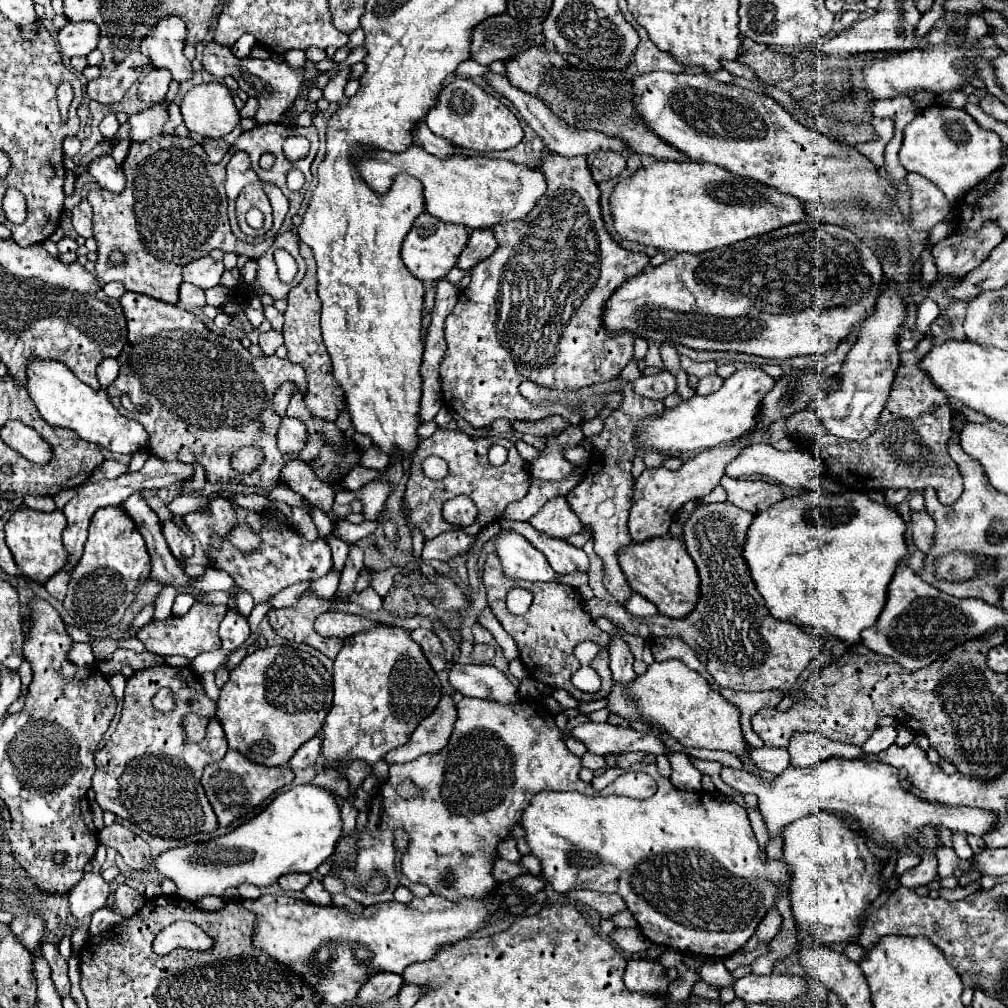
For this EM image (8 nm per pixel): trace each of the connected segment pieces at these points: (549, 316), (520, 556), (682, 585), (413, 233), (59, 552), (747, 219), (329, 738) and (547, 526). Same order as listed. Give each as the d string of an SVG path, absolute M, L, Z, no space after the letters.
M550 153L546 159L542 159L540 171L546 175L546 181L548 181L548 191L544 193L542 201L522 221L510 221L510 223L500 223L500 225L492 227L496 241L498 241L498 249L486 261L480 261L470 271L470 285L464 291L460 291L460 299L456 303L456 309L446 317L446 323L444 323L446 355L440 361L442 397L444 397L444 403L446 403L448 409L452 409L460 417L464 417L476 429L488 427L494 419L500 419L500 417L508 417L510 421L540 421L540 419L546 419L550 415L542 407L534 407L530 401L520 397L518 385L524 379L534 381L540 387L550 387L550 389L560 389L560 391L576 391L576 389L582 389L582 387L590 387L590 385L598 385L598 383L606 383L606 381L614 379L628 365L628 361L634 355L634 351L632 351L634 349L634 337L630 333L622 333L622 335L606 333L606 329L602 327L602 309L604 309L608 297L616 291L618 285L622 285L626 279L634 277L636 273L644 271L644 267L650 263L650 257L646 257L646 253L622 249L618 245L618 241L612 239L610 233L606 231L602 211L600 211L600 189L594 183L594 179L590 177L586 157L566 159L566 157L558 157L558 155Z
M502 531L496 537L496 553L502 561L506 577L524 579L524 581L554 581L566 583L570 587L578 587L588 583L586 573L560 575L556 573L542 551L532 547L522 535Z
M656 537L654 541L644 541L642 545L632 545L622 549L618 553L618 561L622 565L622 571L632 587L634 593L640 593L648 601L652 601L658 611L666 617L680 619L692 613L700 599L700 575L690 559L684 541L680 539L660 539Z
M424 211L414 221L410 233L406 235L406 239L402 243L402 261L406 263L406 267L410 269L410 273L414 277L418 277L424 283L432 283L432 281L442 279L456 265L458 255L462 253L466 243L468 243L466 227L438 221L438 217L432 217L430 213Z
M18 509L10 515L10 519L4 525L6 533L6 545L10 547L16 565L24 575L28 575L32 581L46 583L48 577L64 569L68 563L68 551L62 543L62 531L66 529L66 517L62 511L52 511L52 513L42 513L36 509Z
M690 159L656 161L648 167L638 169L632 177L616 185L610 197L610 207L614 215L614 227L622 237L644 245L652 245L660 251L676 251L676 253L682 251L704 253L714 247L732 245L736 241L744 241L748 237L804 221L808 217L804 205L788 193L780 193L770 185L762 185L760 181L750 181L746 177L726 173L726 169L718 169L716 165L706 165Z
M388 625L356 633L344 641L334 661L332 689L332 709L322 727L326 763L330 759L380 761L388 751L410 739L412 731L434 711L442 697L440 681L422 649L410 641L410 631Z
M564 497L550 499L534 517L528 519L528 523L534 529L548 533L550 537L558 537L558 539L584 531L584 525L574 515L574 511L570 509L570 505L566 503Z

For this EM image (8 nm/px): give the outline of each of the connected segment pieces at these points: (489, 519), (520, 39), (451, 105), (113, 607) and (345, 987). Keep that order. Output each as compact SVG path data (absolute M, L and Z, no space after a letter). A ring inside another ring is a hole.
M436 429L436 433L428 439L422 439L420 445L418 445L418 451L414 453L414 459L412 459L412 475L408 479L408 485L406 485L406 493L404 493L404 503L408 505L410 513L404 515L406 517L406 523L410 527L410 531L416 527L424 533L424 539L434 539L438 537L440 533L444 531L452 531L456 529L454 525L446 523L444 517L442 517L442 505L452 499L452 497L458 497L458 495L466 495L470 497L476 507L478 507L478 519L474 525L470 527L464 527L462 531L466 535L478 535L480 529L484 529L486 525L502 519L504 515L504 509L508 507L508 503L512 501L518 501L522 499L526 493L528 493L528 487L530 487L530 463L526 459L522 459L518 455L518 449L516 445L506 439L506 437L470 437L468 433L464 431L452 431L452 429ZM492 445L502 445L508 449L508 461L502 465L502 467L494 467L490 465L488 461L488 449ZM430 455L438 455L442 457L450 471L444 479L440 481L434 481L434 479L428 479L424 473L422 473L422 461Z
M508 13L482 21L472 33L472 59L480 65L510 61L530 47L542 47L542 27L526 25Z
M454 79L442 89L438 105L426 115L426 125L434 135L444 137L458 147L474 149L480 153L506 151L516 147L524 135L516 115L502 101L482 91L470 79Z
M118 505L98 509L90 521L84 555L72 569L68 595L64 599L64 609L70 615L68 623L84 631L116 627L148 575L150 555L132 517Z
M260 895L252 901L242 901L242 905L256 913L256 935L254 935L254 947L262 949L270 957L274 957L278 963L290 967L296 971L304 981L316 987L318 995L322 997L322 1003L330 1005L348 1005L360 991L360 987L376 973L390 971L390 973L402 973L408 965L418 961L428 961L438 945L450 945L452 941L460 941L472 931L486 927L488 917L498 909L498 903L490 901L488 897L484 901L474 899L460 899L458 903L450 903L444 897L428 895L424 899L414 897L410 903L398 903L398 901L386 901L372 907L366 907L362 913L348 911L344 907L320 907L320 905L308 905L304 901L294 901L290 895Z

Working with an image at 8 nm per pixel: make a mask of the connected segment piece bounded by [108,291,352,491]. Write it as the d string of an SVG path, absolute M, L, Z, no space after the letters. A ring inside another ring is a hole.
M126 291L120 303L128 319L128 343L118 357L120 375L108 387L108 395L120 413L124 413L120 403L122 395L128 395L134 405L150 405L148 413L126 411L126 417L144 425L156 457L182 463L196 461L204 467L206 481L210 483L238 481L248 487L272 491L282 485L282 467L288 463L288 455L282 455L276 447L276 433L282 417L272 409L272 397L284 383L296 385L286 415L306 423L310 437L306 447L290 459L312 463L318 459L324 443L330 443L336 455L352 451L344 431L308 411L304 403L308 383L300 365L276 355L252 357L238 339L216 335L194 313L148 295ZM254 443L264 449L264 463L246 475L234 471L230 467L230 455Z

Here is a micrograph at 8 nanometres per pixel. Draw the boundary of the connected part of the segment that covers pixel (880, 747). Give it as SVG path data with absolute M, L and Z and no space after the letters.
M878 727L874 733L872 733L872 737L864 743L864 753L880 753L880 751L884 751L884 749L888 749L894 741L896 741L896 737L898 737L898 731L896 731L896 727Z

